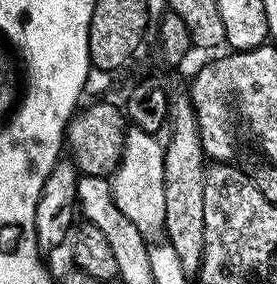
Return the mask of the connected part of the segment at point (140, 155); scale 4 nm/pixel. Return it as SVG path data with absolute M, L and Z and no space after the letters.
M130 128L121 162L111 174L113 201L146 239L152 238L152 233L160 234L165 227L165 146L156 140L152 133Z

